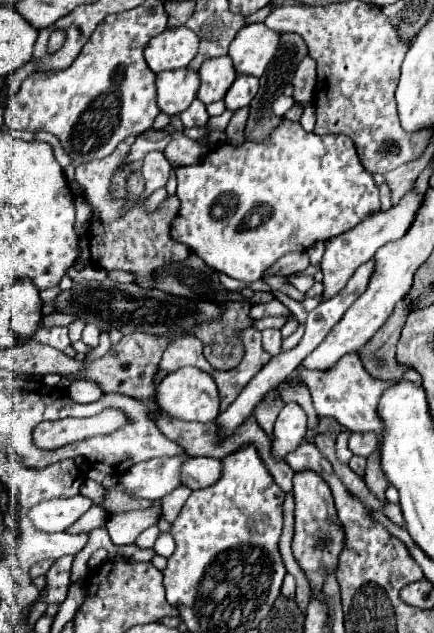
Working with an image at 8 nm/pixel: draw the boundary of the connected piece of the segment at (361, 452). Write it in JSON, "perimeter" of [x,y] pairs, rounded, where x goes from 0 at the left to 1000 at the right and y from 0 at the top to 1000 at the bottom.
{"perimeter":[[[811,682],[802,705],[806,705],[811,717],[848,724],[871,708],[871,689],[866,689],[866,682]]]}

